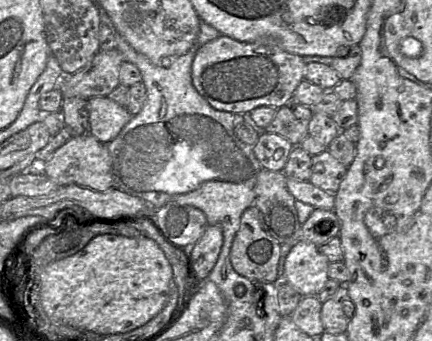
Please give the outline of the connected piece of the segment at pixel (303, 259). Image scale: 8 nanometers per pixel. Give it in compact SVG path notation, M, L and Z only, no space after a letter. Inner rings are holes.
M299 240L284 263L284 281L302 296L317 296L329 279L330 261L319 246Z

